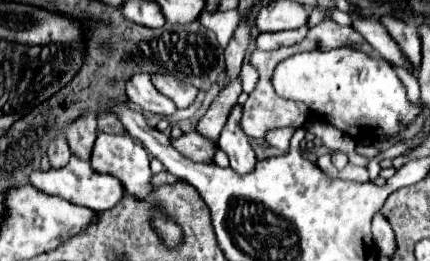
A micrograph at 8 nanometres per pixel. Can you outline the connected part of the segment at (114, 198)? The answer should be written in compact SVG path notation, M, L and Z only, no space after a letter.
M71 156L69 164L63 168L51 168L47 172L43 170L33 170L29 176L29 184L35 186L37 190L51 194L51 196L61 196L73 204L85 206L93 212L103 212L109 210L111 206L115 206L115 202L119 202L119 198L123 198L123 186L117 178L111 178L109 174L95 174L95 170L91 170L89 162L79 160L77 156Z

